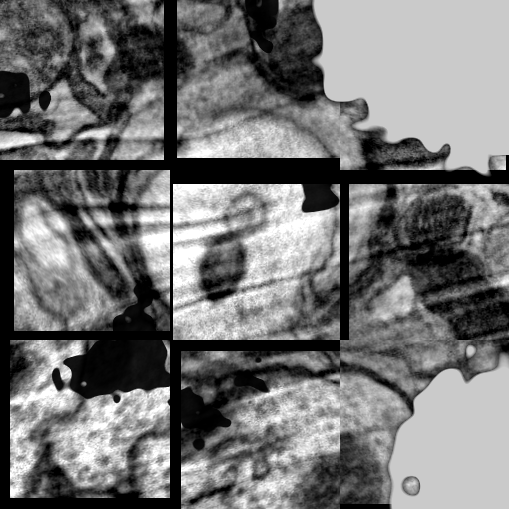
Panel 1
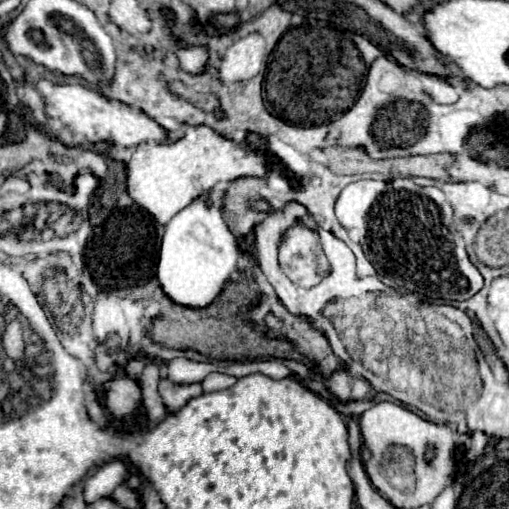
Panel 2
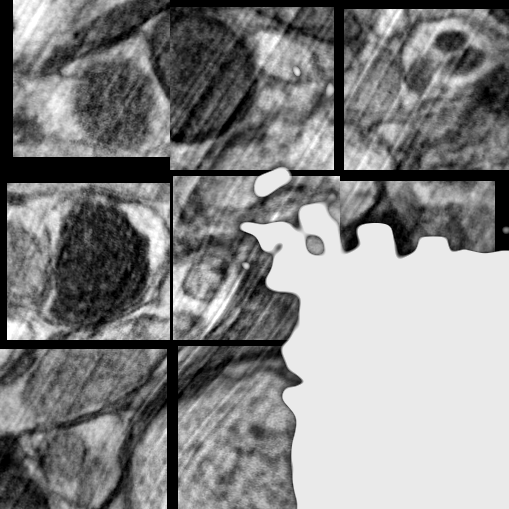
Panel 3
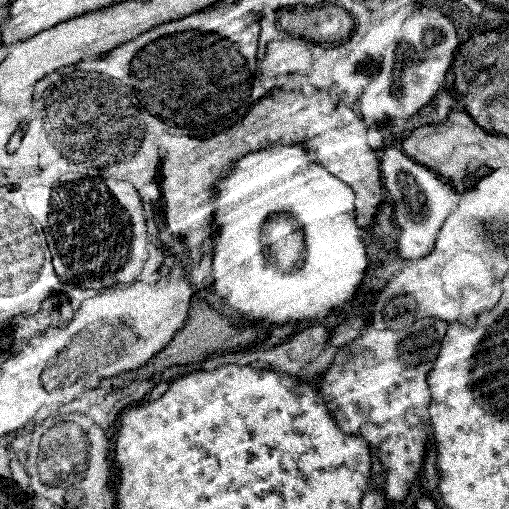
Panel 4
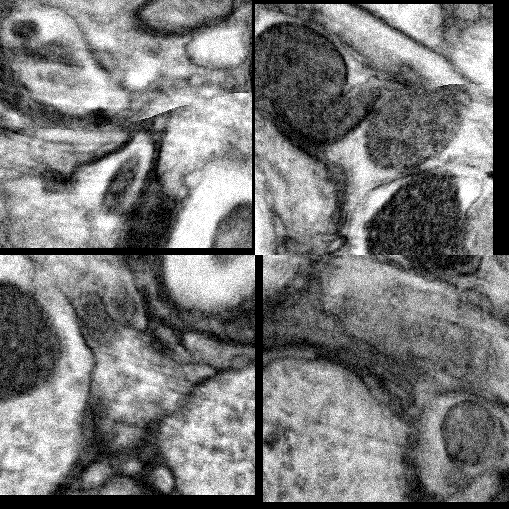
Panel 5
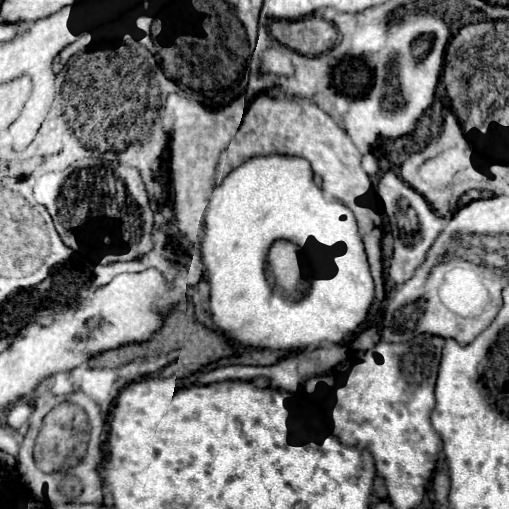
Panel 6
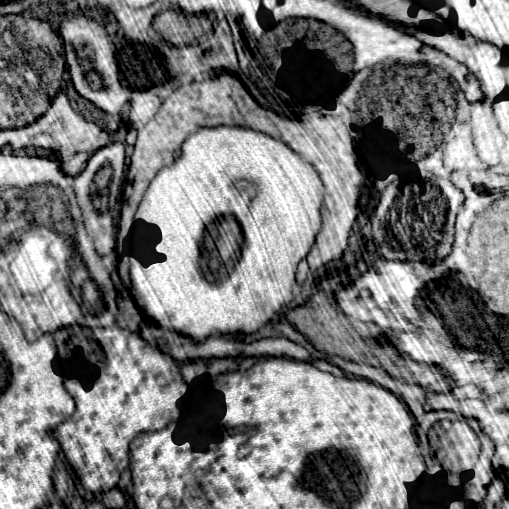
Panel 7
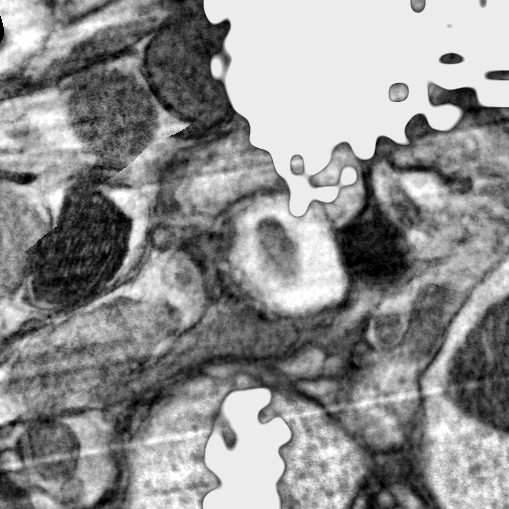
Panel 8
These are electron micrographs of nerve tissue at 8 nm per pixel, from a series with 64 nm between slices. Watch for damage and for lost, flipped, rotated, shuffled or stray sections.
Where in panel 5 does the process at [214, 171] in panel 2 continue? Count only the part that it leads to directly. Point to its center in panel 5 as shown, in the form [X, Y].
[305, 192]

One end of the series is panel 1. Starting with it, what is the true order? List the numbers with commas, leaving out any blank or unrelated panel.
1, 7, 6, 4, 5, 8, 3, 2

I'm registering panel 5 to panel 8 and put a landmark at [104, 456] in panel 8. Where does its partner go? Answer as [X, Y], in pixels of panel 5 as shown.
[418, 440]

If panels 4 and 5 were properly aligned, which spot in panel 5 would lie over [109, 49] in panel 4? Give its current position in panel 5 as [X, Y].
[364, 54]

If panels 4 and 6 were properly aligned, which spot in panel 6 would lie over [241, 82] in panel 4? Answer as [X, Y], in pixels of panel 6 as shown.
[243, 52]

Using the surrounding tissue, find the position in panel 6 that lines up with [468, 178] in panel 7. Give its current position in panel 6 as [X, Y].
[36, 168]

